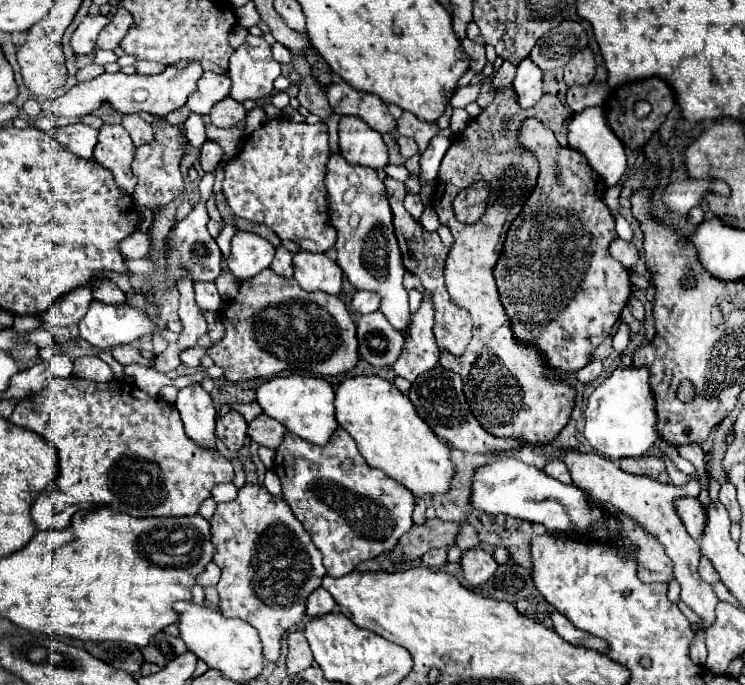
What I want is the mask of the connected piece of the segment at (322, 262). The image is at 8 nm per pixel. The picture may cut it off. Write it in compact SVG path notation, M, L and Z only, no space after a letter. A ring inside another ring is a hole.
M298 249L294 253L294 279L306 291L324 291L330 295L338 295L342 289L342 269L332 257L326 253L310 253L306 249Z

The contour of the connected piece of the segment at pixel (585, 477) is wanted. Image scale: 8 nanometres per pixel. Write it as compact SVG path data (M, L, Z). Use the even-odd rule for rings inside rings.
M560 449L558 459L564 461L564 465L570 469L572 483L576 487L580 487L592 501L598 501L602 505L610 505L610 507L618 509L620 513L636 519L646 531L650 531L666 547L666 555L674 563L674 577L678 579L678 583L682 587L680 601L684 601L702 619L702 631L712 627L714 621L716 621L714 609L716 609L718 597L714 595L712 585L708 585L706 581L700 579L700 575L698 575L700 545L686 533L686 527L682 525L682 519L676 513L676 501L680 497L700 495L702 489L696 481L696 475L692 477L692 481L688 485L676 487L676 485L670 485L670 483L654 481L650 477L630 475L630 473L622 471L614 461L610 461L602 455L594 455L594 453L580 453L580 451L574 451L574 449Z

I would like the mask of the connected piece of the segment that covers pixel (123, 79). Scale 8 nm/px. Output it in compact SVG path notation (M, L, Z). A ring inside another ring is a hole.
M180 61L176 65L168 65L158 75L124 75L124 73L102 73L100 77L88 81L88 83L76 83L72 89L68 89L64 95L56 99L42 99L44 115L62 115L62 117L74 117L80 119L88 113L94 113L104 103L126 113L138 113L146 111L150 115L168 115L170 111L182 107L186 103L186 97L194 93L198 79L202 77L204 69L198 61Z

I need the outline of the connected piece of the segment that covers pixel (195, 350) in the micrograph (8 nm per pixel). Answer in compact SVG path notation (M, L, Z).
M194 346L180 353L180 360L182 364L189 367L197 367L200 365L200 360L206 355L208 348Z

